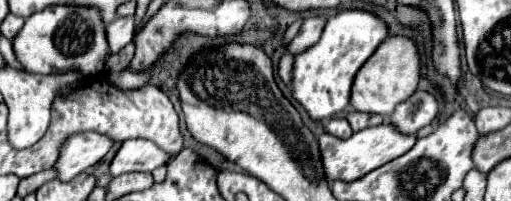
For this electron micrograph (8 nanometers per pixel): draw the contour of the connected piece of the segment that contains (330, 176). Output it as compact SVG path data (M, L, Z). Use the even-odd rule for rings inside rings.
M389 124L365 128L361 132L355 132L347 140L333 138L331 134L321 134L319 150L321 150L321 162L323 162L325 176L327 176L327 180L355 182L355 180L363 178L369 170L375 170L375 168L403 156L415 144L415 140L417 140L415 136L397 134L397 130L393 130L393 126L389 126Z

